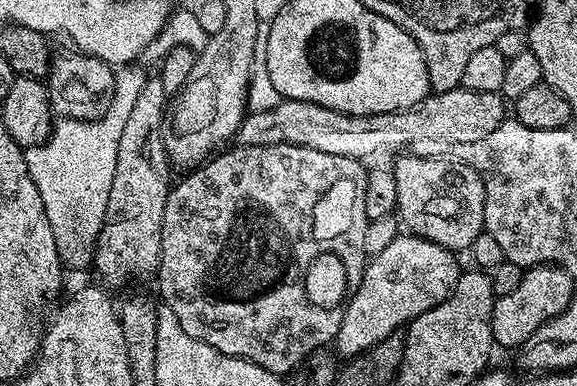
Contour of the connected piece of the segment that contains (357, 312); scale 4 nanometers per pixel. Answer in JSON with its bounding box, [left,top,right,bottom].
[333,232,461,359]

